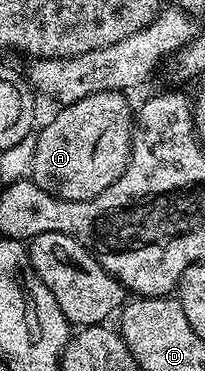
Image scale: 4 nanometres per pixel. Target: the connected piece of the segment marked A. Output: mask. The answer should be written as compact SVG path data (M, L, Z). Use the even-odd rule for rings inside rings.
M117 92L99 93L87 95L70 107L61 106L58 114L42 128L41 134L36 135L32 182L43 188L43 192L54 194L68 202L91 200L99 196L99 192L111 188L111 184L115 184L117 177L125 171L133 144L135 114L132 109L129 111L129 102L125 98L127 97Z

